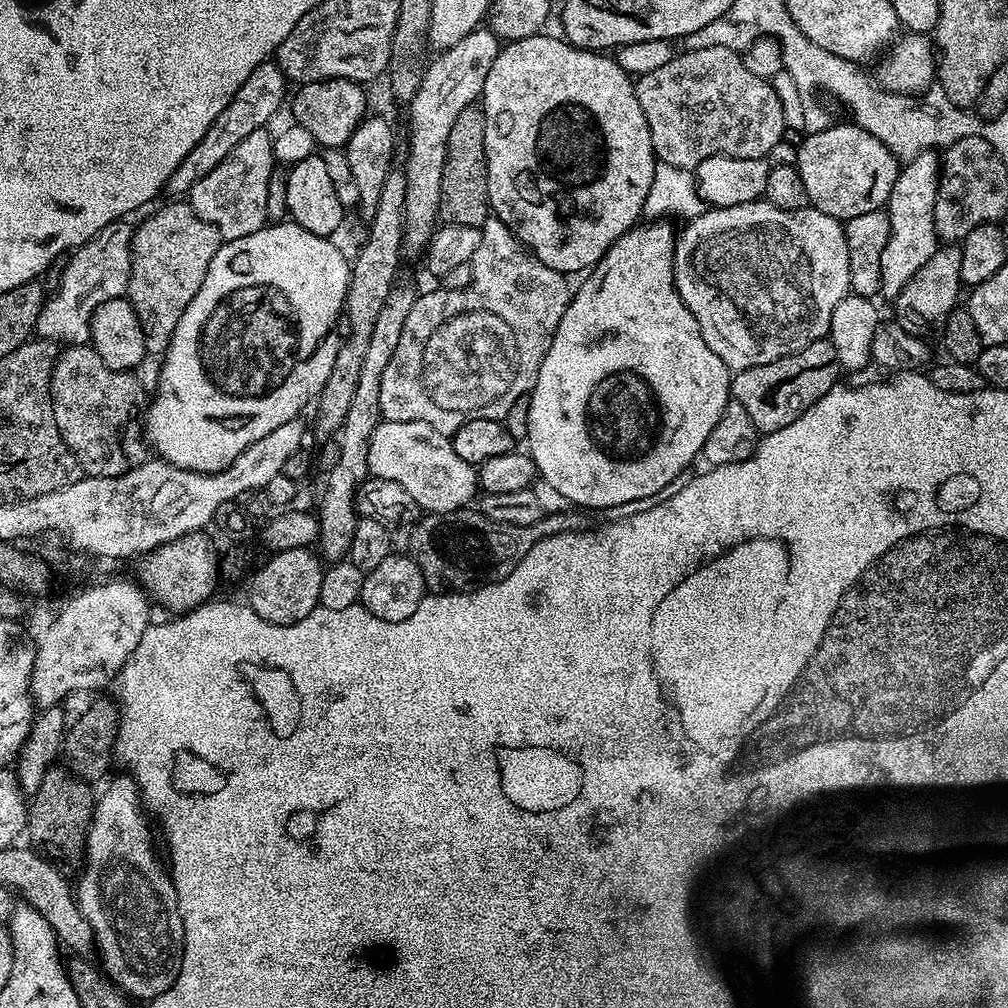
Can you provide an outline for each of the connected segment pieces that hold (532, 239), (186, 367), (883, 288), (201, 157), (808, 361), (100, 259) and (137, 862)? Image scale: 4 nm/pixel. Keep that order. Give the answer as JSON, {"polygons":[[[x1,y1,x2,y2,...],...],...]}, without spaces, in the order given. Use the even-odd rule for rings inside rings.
{"polygons":[[[539,34,505,43,497,54,489,74,486,75,482,107,486,114,488,207,494,213,495,219,510,228,524,243,524,247,533,252,543,264,565,274,580,271,583,273,597,264,606,254,606,250,614,246,617,238,635,228,644,216,646,194,650,194,658,161,650,138,650,126,646,126,646,114,642,114,642,106,638,106,638,94,633,77,624,72,622,66,618,66,618,62,611,55,586,48,575,48,559,35,556,35,557,37,546,35]],[[291,222,269,223,256,233,221,243,218,254,214,254,206,270,206,278,202,278,202,286,198,286,198,294,190,298,190,306,186,306,186,310,182,310,182,318,178,318,174,338,162,357,164,365,160,368,156,397,153,400,151,397,142,420,147,443,159,459,191,472,221,472,230,466,230,462,234,462,234,458,238,458,238,454,242,454,242,450,258,442,258,438,266,438,270,430,278,430,278,426,286,426,286,422,297,419,301,415,300,411,319,397,322,386,326,386,326,378,330,378,330,370,334,370,338,347,335,324,344,311,350,275,349,257,344,257,332,243,329,237,310,234,310,230]],[[925,150,918,158,907,161,897,171,894,190,890,190,890,198,886,211,890,218,892,236,886,242,886,250,882,250,882,278,880,279,880,296,895,301,898,294,926,266,926,262,938,247,938,237,934,226,934,202,940,185,940,166,942,160,935,151]],[[265,62,255,67,249,78,246,78,246,81,238,88,230,104,215,118,205,137,198,142,197,146,194,146,194,150,174,170,174,174,171,175,165,186,165,191,176,195,173,196,176,198,181,197,178,196,180,194,187,195,198,179,202,179,206,173,216,168,241,140,252,134,254,130,270,125,272,115,283,104,285,107,286,97,289,95,288,87,290,87,289,81,277,63]],[[828,338,810,342,794,354,786,354,766,366,754,366,750,370,735,373,730,380,731,399,746,406,746,414,754,422,757,433,767,434,790,426,807,408,814,406,822,394,837,387,842,367,838,354]],[[127,219,110,222,94,238,90,238,82,247,75,249,67,257,68,265,60,276,60,292,47,297,42,314,38,314,35,335,45,340,55,340,64,346,84,346,92,339,92,315,102,302,121,299,128,291,130,282,130,266,132,265,132,233,133,225]],[[114,776,107,781,108,789,101,796,99,793,92,809,92,821,82,849,84,869,80,872,80,881,75,881,74,895,86,922,90,922,96,939,95,951,98,956,100,952,99,963,108,979,133,1001,151,1002,158,994,170,990,178,978,184,950,184,927,169,869,160,865,152,849,149,817,142,811,140,790,131,776]]]}

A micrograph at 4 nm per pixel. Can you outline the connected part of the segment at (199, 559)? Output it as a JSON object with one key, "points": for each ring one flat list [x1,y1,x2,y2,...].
{"points":[[203,531,191,532,139,557,140,565,134,573,135,579,143,585,155,603,157,600,162,607,176,612,172,614,187,614,213,599,212,591,216,588,218,564,216,568,216,556,212,553,212,544,204,535]]}

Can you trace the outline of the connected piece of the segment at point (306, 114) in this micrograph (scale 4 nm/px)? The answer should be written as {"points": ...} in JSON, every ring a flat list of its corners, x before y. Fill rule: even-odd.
{"points":[[315,80,299,85,295,89,296,97,294,92,290,100,292,120,312,134,317,145,343,149,369,111,368,96,364,93,364,88,363,83,355,80]]}

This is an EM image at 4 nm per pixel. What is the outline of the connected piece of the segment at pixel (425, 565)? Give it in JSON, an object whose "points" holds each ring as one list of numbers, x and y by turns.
{"points":[[469,506,447,514,428,514,416,521,412,532,410,555,422,570,425,585,432,590,471,590,481,584,506,578,522,558,536,547,542,538,578,532,585,527,576,510,552,512,541,515,540,521,531,526,510,526,486,518,483,512]]}

